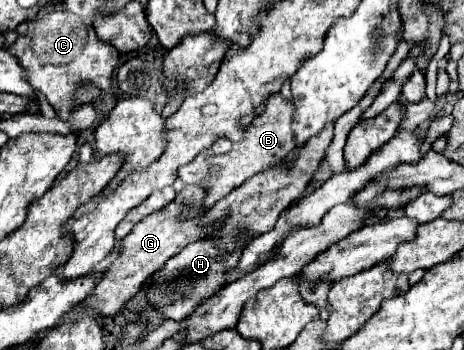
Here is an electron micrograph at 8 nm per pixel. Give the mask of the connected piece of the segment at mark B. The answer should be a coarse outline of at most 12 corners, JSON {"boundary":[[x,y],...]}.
{"boundary":[[274,92],[246,138],[220,138],[178,170],[208,208],[294,150],[294,104]]}

